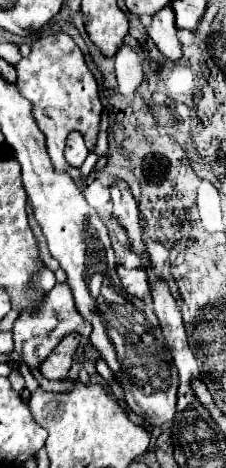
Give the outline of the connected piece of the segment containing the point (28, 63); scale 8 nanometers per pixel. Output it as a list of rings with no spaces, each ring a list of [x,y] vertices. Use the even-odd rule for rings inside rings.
[[[64,32],[48,34],[32,42],[30,54],[18,62],[16,70],[18,70],[16,86],[20,94],[32,104],[32,116],[38,128],[42,130],[42,134],[46,136],[46,146],[54,168],[70,174],[82,192],[84,186],[80,182],[82,180],[80,170],[72,166],[68,168],[68,162],[64,160],[64,142],[72,130],[78,130],[84,136],[86,146],[94,148],[100,130],[100,114],[102,114],[98,84],[84,62],[84,54],[68,34]],[[46,64],[58,64],[58,66],[46,66]]]

